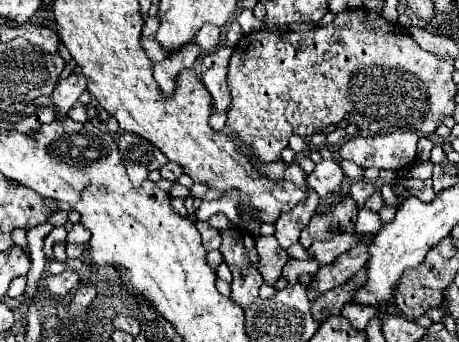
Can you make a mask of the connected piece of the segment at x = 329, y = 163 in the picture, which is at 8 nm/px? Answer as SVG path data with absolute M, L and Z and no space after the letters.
M322 160L316 164L314 172L306 178L306 184L318 194L318 196L328 196L334 188L338 188L344 180L342 168L334 160Z

